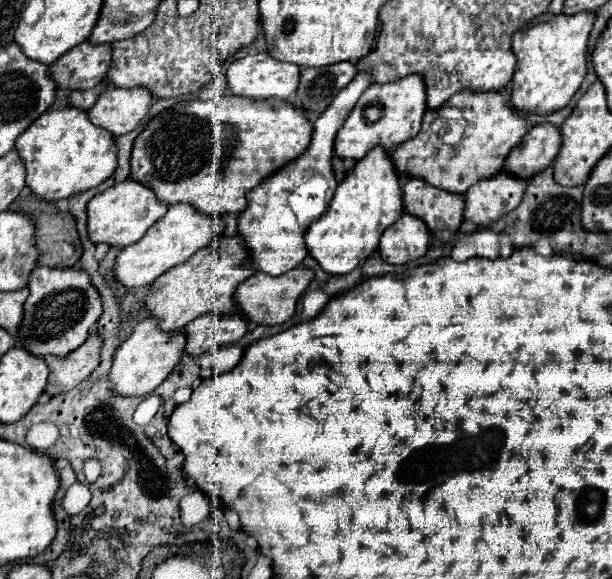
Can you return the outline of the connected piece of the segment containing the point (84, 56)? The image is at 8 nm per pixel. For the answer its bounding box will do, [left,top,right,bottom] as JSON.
[50,42,112,90]

